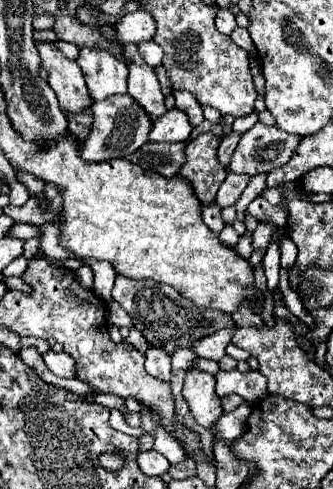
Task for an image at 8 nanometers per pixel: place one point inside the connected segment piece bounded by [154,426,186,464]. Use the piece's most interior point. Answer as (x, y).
(165, 443)

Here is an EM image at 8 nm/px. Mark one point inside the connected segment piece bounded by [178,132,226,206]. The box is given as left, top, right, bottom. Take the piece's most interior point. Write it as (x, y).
(202, 169)

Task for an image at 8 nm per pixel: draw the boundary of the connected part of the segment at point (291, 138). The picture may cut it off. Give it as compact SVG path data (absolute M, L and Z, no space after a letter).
M258 122L242 134L228 168L236 174L248 176L256 172L270 172L290 160L300 140L302 138L296 134L278 130L278 126L264 126Z

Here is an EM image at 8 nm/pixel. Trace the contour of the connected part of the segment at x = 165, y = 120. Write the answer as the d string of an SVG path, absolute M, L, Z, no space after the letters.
M174 108L154 120L152 130L150 130L150 140L174 144L174 142L188 140L190 132L192 132L192 126L190 126L186 114L182 110Z

